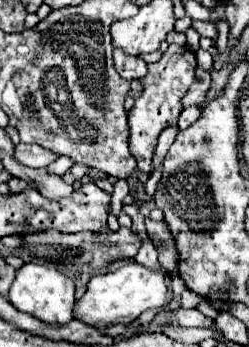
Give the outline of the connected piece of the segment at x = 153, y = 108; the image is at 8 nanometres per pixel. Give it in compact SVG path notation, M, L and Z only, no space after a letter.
M169 45L169 49L163 53L161 61L151 63L149 65L149 73L147 77L143 77L143 95L135 101L133 109L129 111L129 127L131 127L131 135L129 135L129 147L131 153L137 161L137 167L143 173L151 173L151 159L157 147L157 137L159 133L169 127L175 125L183 105L181 105L181 97L187 93L189 85L195 81L195 53L187 47L187 45Z

